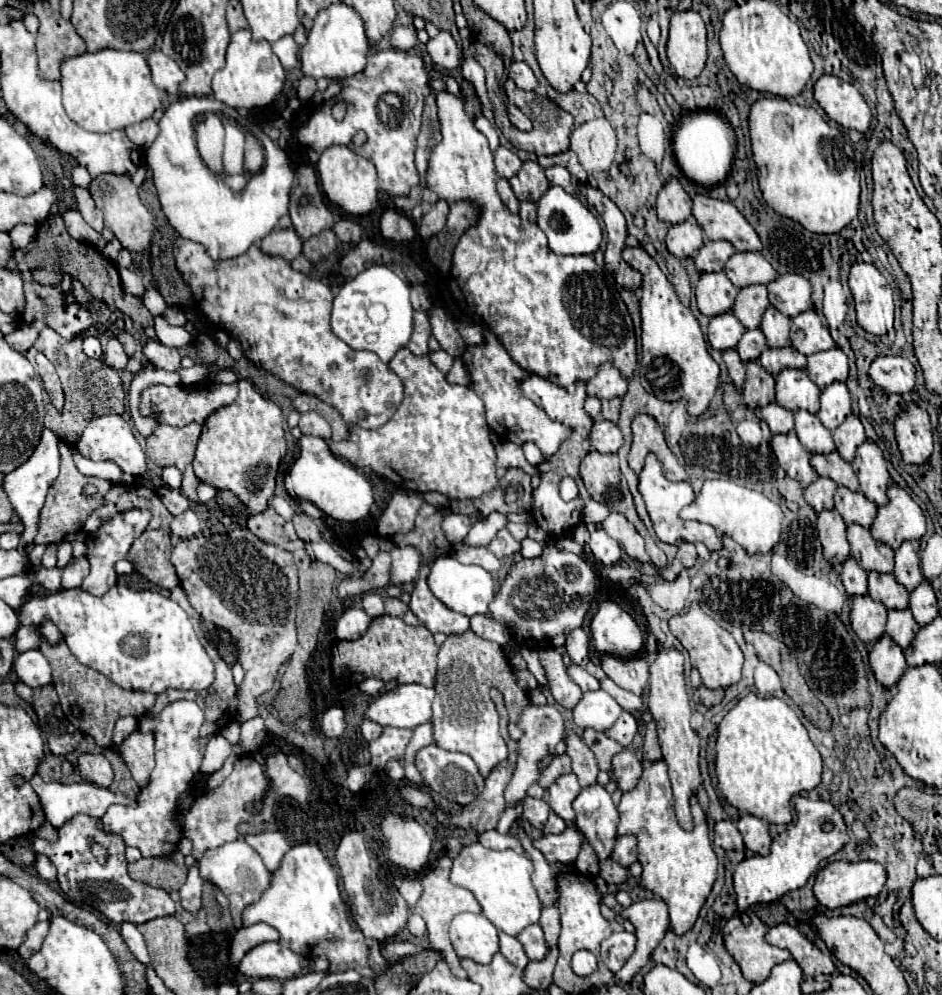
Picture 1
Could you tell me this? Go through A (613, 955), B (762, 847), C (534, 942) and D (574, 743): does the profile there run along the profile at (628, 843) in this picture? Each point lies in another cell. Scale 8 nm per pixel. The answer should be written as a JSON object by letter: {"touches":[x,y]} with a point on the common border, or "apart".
{"A":"apart","B":"apart","C":"apart","D":"apart"}

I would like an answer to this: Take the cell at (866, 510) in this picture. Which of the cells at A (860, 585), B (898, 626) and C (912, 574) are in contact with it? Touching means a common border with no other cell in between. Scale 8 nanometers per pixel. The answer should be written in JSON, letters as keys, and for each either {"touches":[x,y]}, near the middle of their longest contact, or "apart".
{"A":"apart","B":"apart","C":"apart"}

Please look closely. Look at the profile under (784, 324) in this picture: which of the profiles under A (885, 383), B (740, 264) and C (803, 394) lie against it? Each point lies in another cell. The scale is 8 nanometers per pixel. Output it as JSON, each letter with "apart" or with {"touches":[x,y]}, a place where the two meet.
{"A":"apart","B":"apart","C":"apart"}

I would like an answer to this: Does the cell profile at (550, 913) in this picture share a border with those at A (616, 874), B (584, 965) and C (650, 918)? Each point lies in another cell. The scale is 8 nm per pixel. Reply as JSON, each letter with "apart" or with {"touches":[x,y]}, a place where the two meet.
{"A":"apart","B":"apart","C":"apart"}

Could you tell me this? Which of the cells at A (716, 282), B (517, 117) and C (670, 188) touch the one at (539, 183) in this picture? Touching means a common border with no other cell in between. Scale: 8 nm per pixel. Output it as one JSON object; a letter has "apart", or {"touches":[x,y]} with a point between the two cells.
{"A":"apart","B":"apart","C":"apart"}

